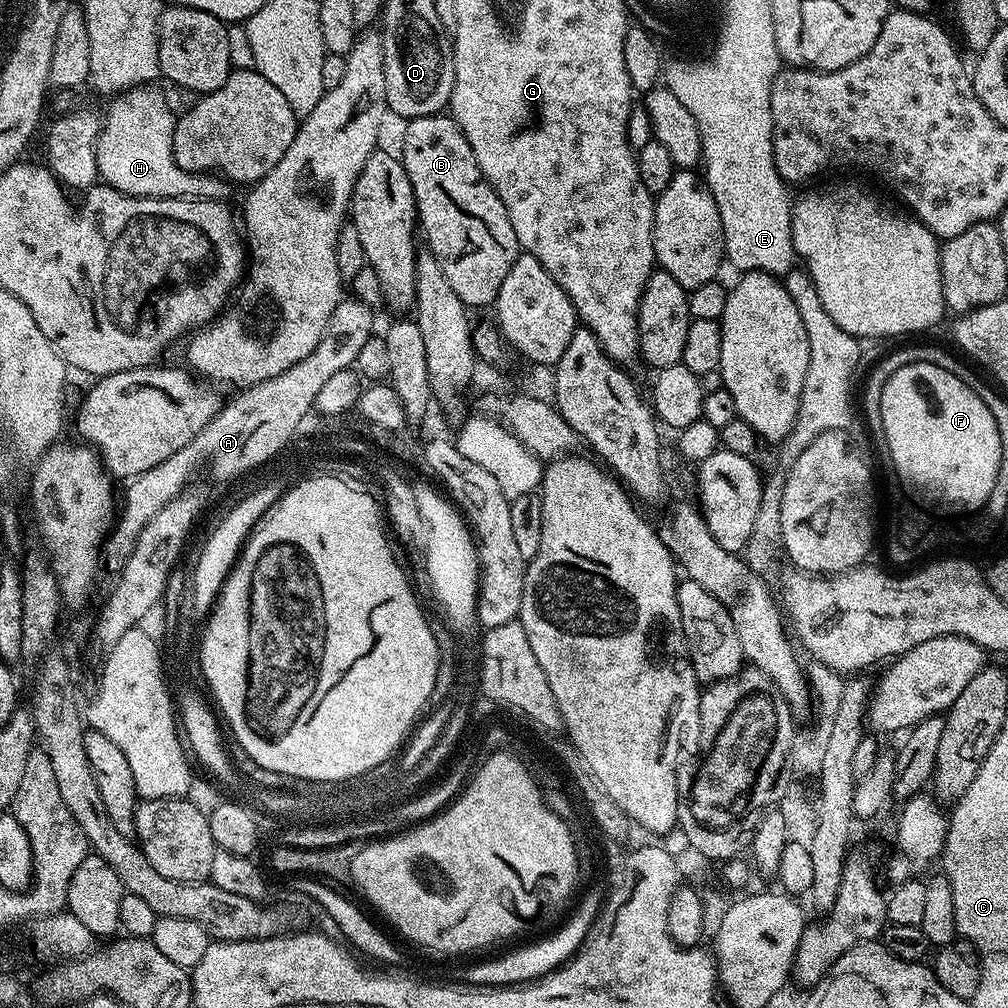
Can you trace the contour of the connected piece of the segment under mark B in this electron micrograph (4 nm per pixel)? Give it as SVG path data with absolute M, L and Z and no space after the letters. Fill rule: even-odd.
M448 114L434 116L413 116L404 128L404 141L400 144L398 155L404 162L404 169L410 178L412 193L416 199L416 214L422 236L426 239L426 247L434 254L438 266L442 266L442 274L450 281L454 294L469 309L484 308L495 305L498 290L502 290L502 281L510 274L510 266L520 255L522 249L514 234L514 226L510 226L510 218L506 214L506 206L502 206L502 198L490 186L490 182L482 174L478 162L474 158L474 150L470 150L470 142L462 134L455 120Z

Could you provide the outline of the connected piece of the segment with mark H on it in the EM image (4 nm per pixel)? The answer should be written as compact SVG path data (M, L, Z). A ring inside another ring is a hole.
M156 86L131 88L111 101L108 116L103 117L100 136L96 139L96 170L99 179L125 192L127 196L179 200L227 201L234 191L233 185L219 174L187 172L174 162L172 139L177 117L172 116L168 100Z

